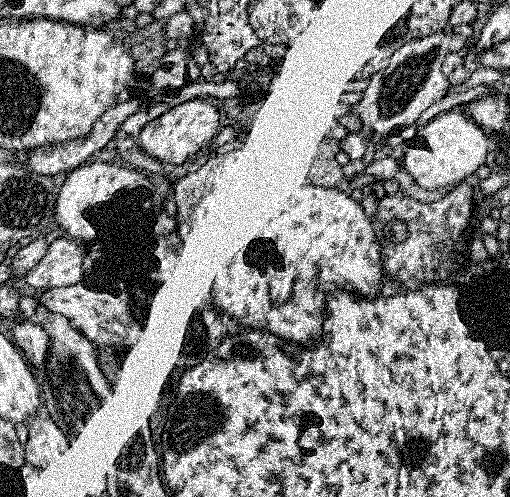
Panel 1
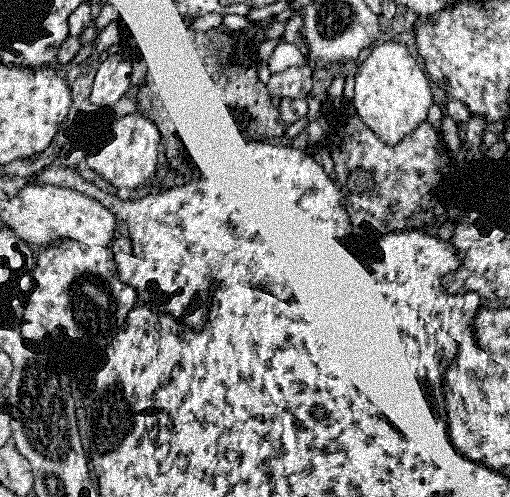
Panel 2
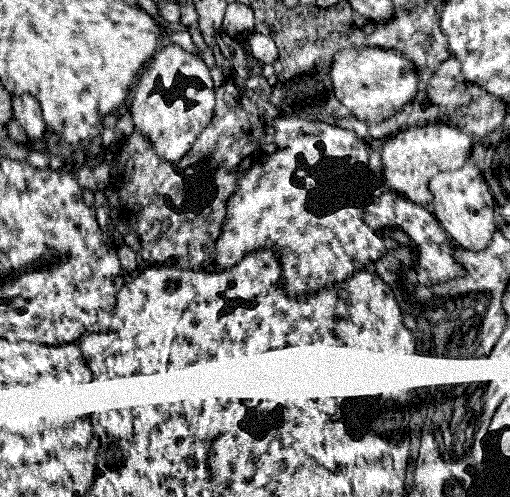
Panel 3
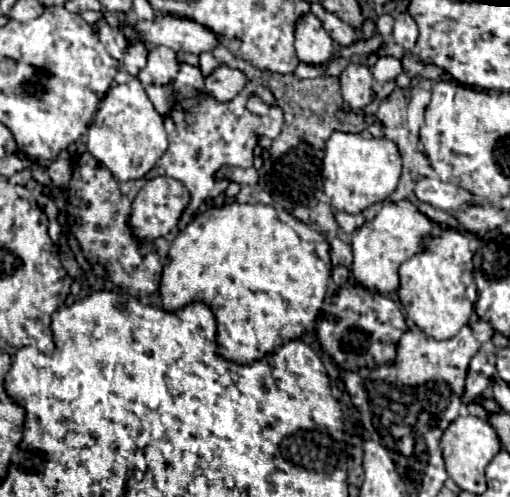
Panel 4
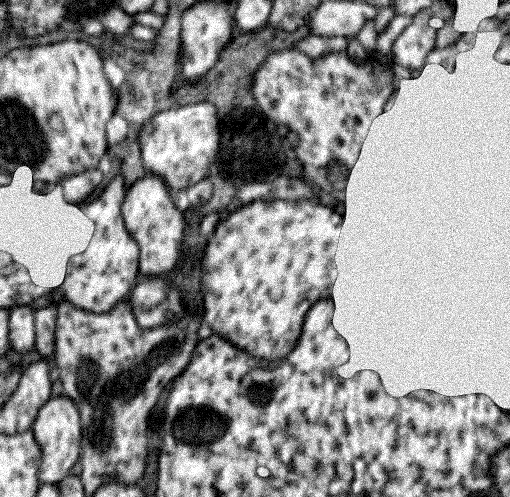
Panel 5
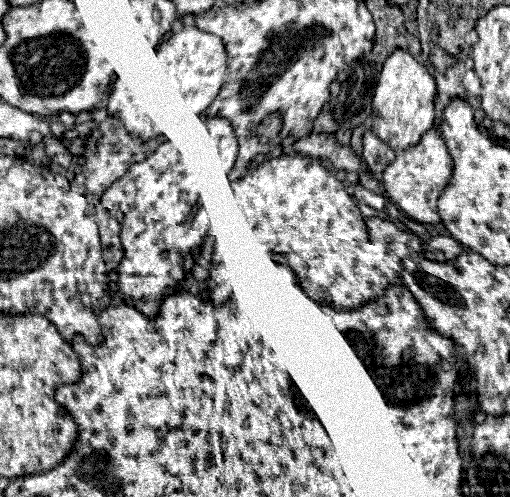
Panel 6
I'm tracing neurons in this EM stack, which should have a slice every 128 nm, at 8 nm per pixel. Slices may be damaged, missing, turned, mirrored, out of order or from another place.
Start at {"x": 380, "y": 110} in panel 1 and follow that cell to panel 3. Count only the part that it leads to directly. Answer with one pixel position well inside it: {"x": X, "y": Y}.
{"x": 210, "y": 4}

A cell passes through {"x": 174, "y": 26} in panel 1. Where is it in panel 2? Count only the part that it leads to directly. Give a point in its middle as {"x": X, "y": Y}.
{"x": 110, "y": 35}

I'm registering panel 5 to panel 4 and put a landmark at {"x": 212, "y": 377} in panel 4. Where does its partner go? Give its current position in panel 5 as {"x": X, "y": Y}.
{"x": 293, "y": 376}

